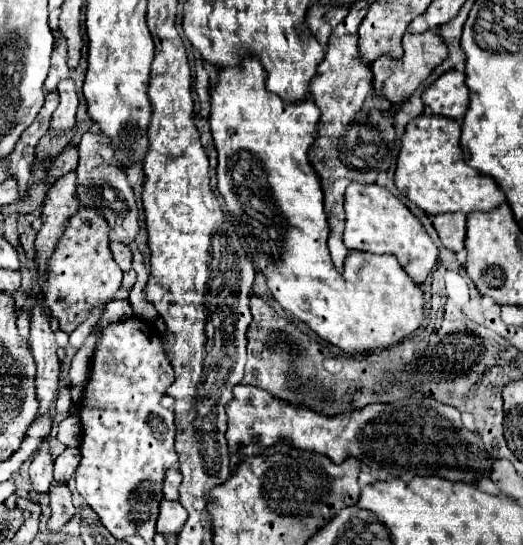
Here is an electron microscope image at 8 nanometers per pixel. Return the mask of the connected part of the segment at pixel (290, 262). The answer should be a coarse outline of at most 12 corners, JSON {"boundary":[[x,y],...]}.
{"boundary":[[209,87],[217,189],[283,309],[345,353],[423,323],[395,255],[327,249],[319,109]]}

